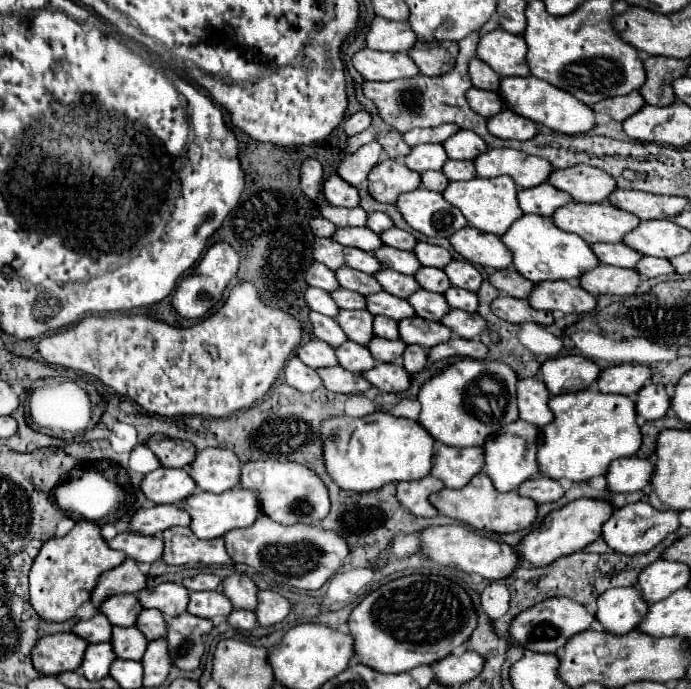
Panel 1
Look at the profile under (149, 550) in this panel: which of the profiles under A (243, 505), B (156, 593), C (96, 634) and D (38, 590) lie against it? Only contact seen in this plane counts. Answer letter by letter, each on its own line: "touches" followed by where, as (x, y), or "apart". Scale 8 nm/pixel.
A: apart
B: apart
C: apart
D: touches (116, 549)

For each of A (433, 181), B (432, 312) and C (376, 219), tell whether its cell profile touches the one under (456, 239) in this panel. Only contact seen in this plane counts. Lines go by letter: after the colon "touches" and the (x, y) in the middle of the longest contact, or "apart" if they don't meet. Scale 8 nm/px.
A: apart
B: apart
C: apart

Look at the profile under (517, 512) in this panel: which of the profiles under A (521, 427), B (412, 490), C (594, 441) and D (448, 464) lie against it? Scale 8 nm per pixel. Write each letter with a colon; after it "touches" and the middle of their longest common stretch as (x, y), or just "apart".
A: touches (493, 484)
B: touches (431, 502)
C: apart
D: touches (465, 484)

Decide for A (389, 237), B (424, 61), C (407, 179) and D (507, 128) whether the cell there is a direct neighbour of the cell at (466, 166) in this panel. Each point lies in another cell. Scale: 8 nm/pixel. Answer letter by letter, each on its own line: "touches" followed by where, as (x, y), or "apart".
A: apart
B: apart
C: apart
D: apart

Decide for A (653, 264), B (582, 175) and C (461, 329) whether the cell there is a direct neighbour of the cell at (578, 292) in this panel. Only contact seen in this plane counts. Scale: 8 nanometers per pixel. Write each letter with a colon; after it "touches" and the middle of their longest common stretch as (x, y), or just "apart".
A: apart
B: apart
C: apart

